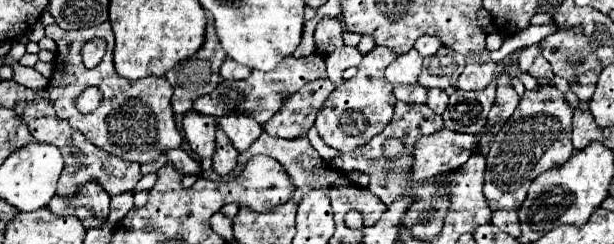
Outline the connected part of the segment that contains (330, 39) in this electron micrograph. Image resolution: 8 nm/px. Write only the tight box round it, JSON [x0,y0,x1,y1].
[315,17,343,55]

